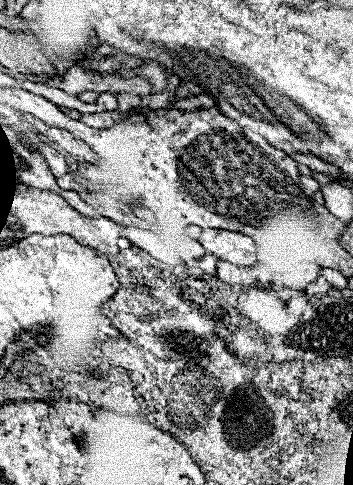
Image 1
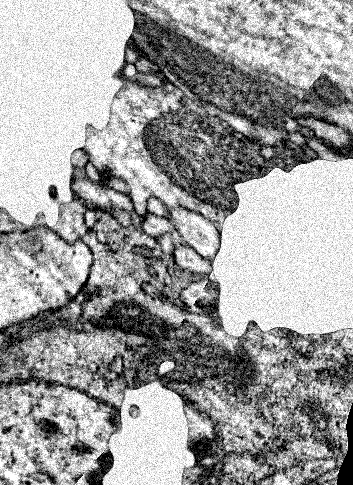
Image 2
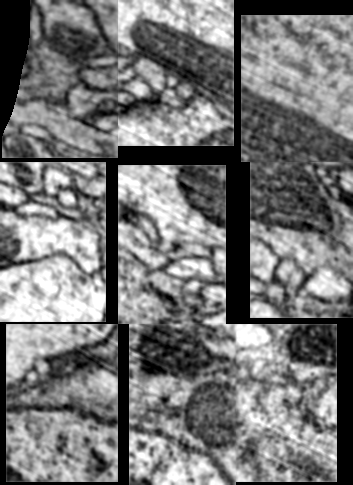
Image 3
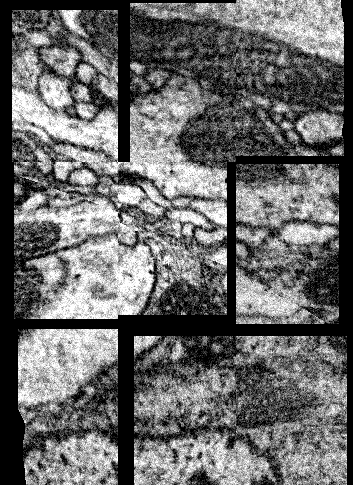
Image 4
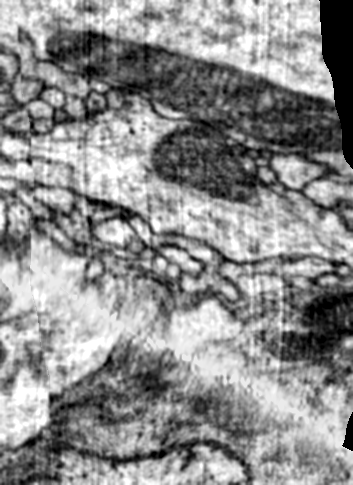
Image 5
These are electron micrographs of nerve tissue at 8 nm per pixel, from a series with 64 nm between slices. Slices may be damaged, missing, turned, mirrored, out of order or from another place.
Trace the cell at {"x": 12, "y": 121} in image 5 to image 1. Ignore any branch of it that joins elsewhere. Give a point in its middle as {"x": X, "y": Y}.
{"x": 108, "y": 66}

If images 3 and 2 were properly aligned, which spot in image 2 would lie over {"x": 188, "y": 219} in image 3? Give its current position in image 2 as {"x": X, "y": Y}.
{"x": 158, "y": 179}

